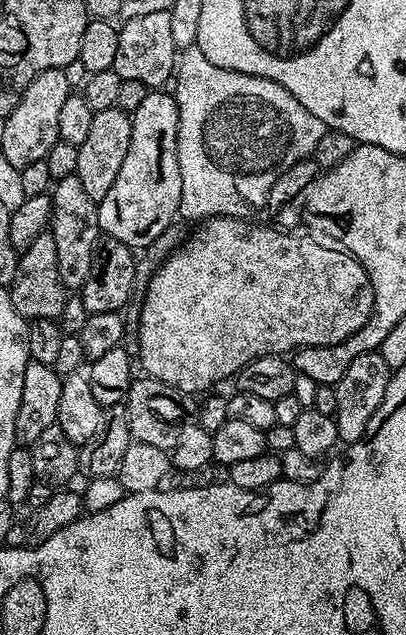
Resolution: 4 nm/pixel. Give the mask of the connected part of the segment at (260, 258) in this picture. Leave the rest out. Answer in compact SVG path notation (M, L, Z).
M214 216L212 220L202 221L195 233L191 232L186 240L158 269L148 284L147 293L140 310L139 342L140 352L138 363L143 363L143 368L152 380L160 380L162 384L173 386L177 390L188 394L203 394L214 384L219 384L226 378L227 372L237 374L245 366L262 356L281 356L294 353L300 348L312 348L313 346L329 346L341 342L352 336L371 316L375 291L371 285L369 274L349 253L342 247L332 246L318 239L306 240L303 236L295 236L294 231L280 230L278 227L266 228L263 224L250 224L252 221L237 216Z

